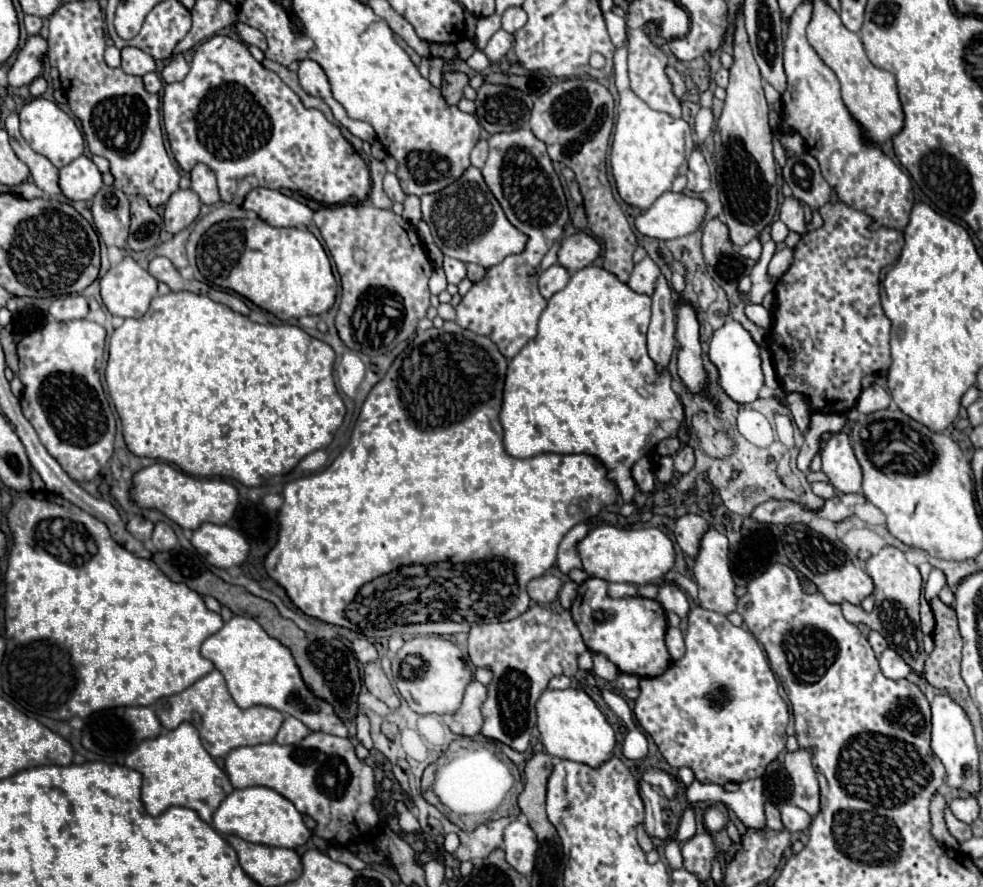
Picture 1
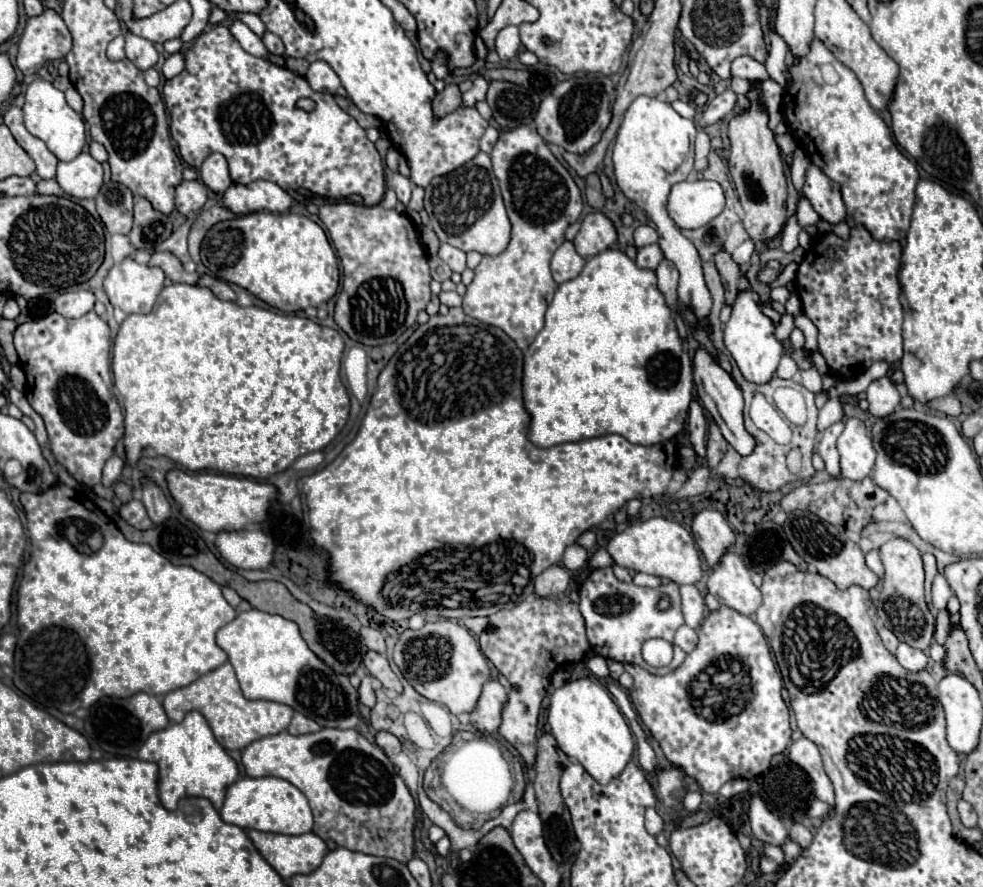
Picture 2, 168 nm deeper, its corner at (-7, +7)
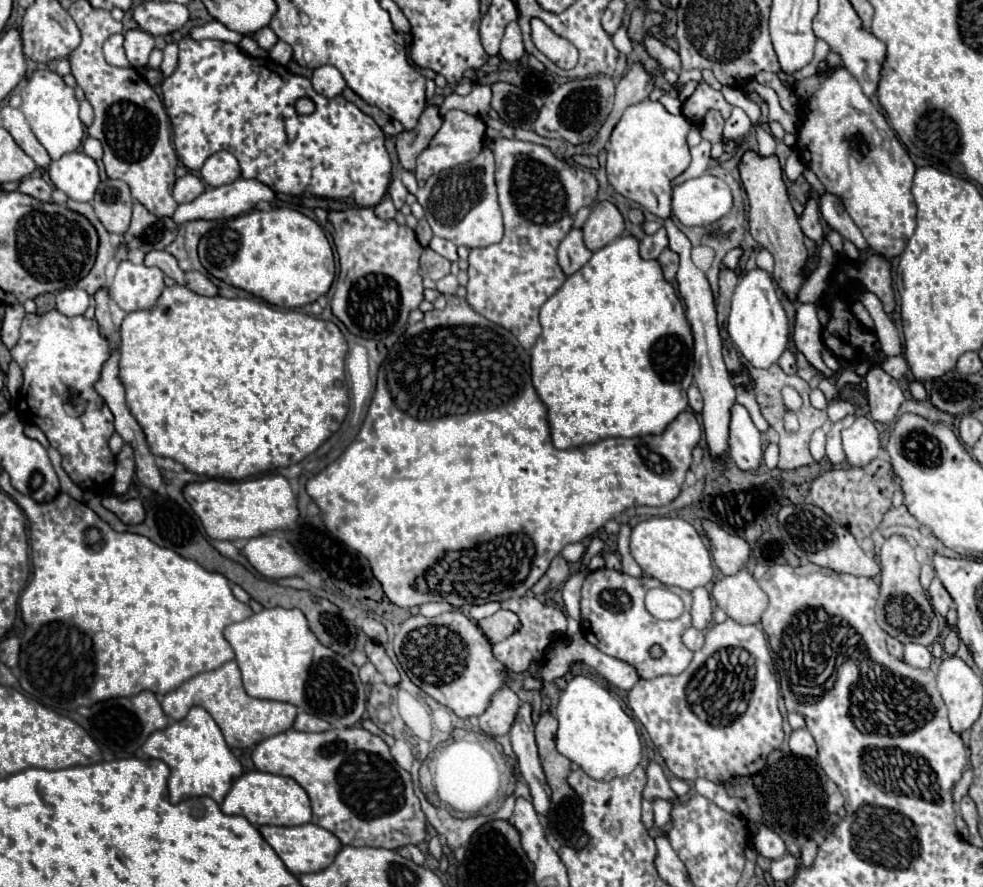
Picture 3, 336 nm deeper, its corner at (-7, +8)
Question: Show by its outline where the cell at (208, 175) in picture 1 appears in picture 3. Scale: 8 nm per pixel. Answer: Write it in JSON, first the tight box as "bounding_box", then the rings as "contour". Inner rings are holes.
{"bounding_box":[201,152,241,186],"contour":[[[215,152],[213,156],[209,156],[201,168],[201,178],[209,184],[209,186],[221,186],[221,184],[231,184],[233,180],[237,180],[237,176],[241,174],[237,158],[229,152]]]}

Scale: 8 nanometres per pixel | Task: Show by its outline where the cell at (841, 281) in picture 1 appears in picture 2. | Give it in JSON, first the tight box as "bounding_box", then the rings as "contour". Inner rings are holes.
{"bounding_box":[797,227,903,379],"contour":[[[853,227],[847,241],[839,239],[835,233],[819,235],[811,249],[807,251],[803,263],[797,271],[799,297],[803,303],[803,313],[819,329],[819,351],[823,353],[831,373],[841,379],[851,379],[863,373],[871,363],[885,359],[887,363],[897,363],[903,357],[903,307],[899,301],[899,263],[901,263],[901,245],[899,241],[881,243],[871,237],[865,227]]]}

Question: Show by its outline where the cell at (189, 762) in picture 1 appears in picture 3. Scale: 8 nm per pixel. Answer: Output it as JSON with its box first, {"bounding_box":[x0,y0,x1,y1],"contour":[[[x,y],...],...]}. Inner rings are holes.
{"bounding_box":[143,706,241,804],"contour":[[[193,706],[189,714],[179,720],[171,722],[167,728],[153,732],[147,742],[143,744],[143,754],[147,758],[161,760],[169,766],[169,802],[177,804],[191,796],[209,796],[217,804],[223,802],[225,794],[229,792],[231,784],[241,776],[241,764],[229,750],[223,740],[223,734],[211,714],[201,706]]]}

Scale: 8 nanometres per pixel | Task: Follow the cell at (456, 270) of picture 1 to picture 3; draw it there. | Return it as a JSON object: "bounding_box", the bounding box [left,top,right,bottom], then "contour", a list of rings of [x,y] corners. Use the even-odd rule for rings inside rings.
{"bounding_box":[429,238,459,262],"contour":[[[433,238],[431,244],[429,244],[431,250],[435,250],[437,254],[441,254],[443,258],[447,258],[449,262],[457,262],[459,256],[457,256],[457,246],[451,242],[451,240],[443,240],[443,238]]]}

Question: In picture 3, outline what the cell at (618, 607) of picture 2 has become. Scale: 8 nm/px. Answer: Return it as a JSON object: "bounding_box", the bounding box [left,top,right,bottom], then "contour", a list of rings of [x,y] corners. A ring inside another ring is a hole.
{"bounding_box":[581,568,693,678],"contour":[[[601,568],[601,570],[591,572],[585,578],[583,592],[581,592],[581,630],[585,632],[585,638],[595,648],[605,652],[607,656],[613,656],[613,658],[619,658],[619,660],[631,664],[639,672],[641,678],[657,678],[663,674],[681,674],[693,658],[693,652],[681,642],[683,630],[691,626],[691,616],[689,616],[691,594],[687,590],[677,588],[675,592],[685,602],[683,616],[677,620],[657,620],[647,612],[645,602],[643,602],[647,590],[651,590],[655,586],[663,586],[663,584],[649,576],[633,578],[623,572]],[[653,644],[659,644],[665,650],[663,658],[655,660],[649,656],[649,648]]]}

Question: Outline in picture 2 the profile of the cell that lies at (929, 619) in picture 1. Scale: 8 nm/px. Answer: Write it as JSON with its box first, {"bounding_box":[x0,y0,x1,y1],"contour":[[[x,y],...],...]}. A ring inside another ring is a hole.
{"bounding_box":[923,555,937,601],"contour":[[[923,555],[923,567],[925,567],[925,597],[929,601],[929,593],[931,593],[931,581],[937,575],[937,565],[935,565],[935,557],[933,555]]]}

